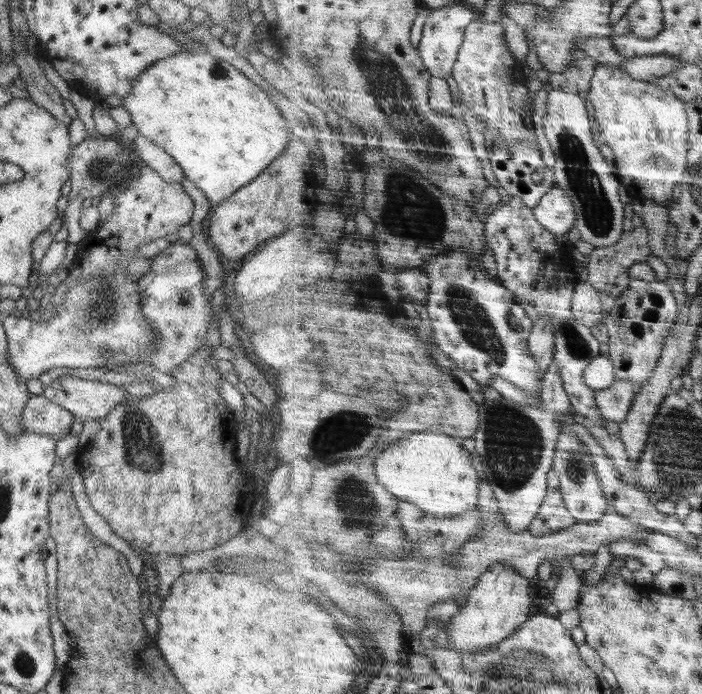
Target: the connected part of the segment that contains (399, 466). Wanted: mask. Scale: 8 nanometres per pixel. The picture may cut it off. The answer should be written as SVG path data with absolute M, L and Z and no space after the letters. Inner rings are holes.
M436 430L406 436L400 442L392 444L392 448L388 448L388 452L384 452L384 456L376 462L378 462L378 472L380 472L378 476L380 476L379 479L383 486L386 486L396 496L420 506L422 510L426 510L436 518L460 516L460 514L472 512L480 504L480 482L482 479L472 462L472 453L463 448L460 440L446 432Z

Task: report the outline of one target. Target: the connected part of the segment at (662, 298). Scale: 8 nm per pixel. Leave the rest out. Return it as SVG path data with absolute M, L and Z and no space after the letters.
M656 278L653 283L632 279L630 289L617 299L617 303L608 312L605 320L610 334L609 356L615 363L618 380L634 381L638 392L644 389L644 385L659 366L666 339L672 335L672 329L678 323L680 313L678 298L667 279Z

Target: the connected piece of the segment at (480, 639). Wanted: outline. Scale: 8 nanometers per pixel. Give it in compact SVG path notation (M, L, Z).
M495 565L491 572L481 577L479 584L471 592L467 607L461 608L454 618L448 620L447 630L450 642L452 642L451 649L460 654L476 654L476 652L490 650L499 643L512 639L512 636L519 632L519 628L530 620L530 612L532 612L530 585L532 586L534 583L534 580L521 576L513 567Z

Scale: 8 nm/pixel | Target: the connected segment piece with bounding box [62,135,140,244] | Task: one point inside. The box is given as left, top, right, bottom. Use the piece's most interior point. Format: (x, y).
(99, 164)

